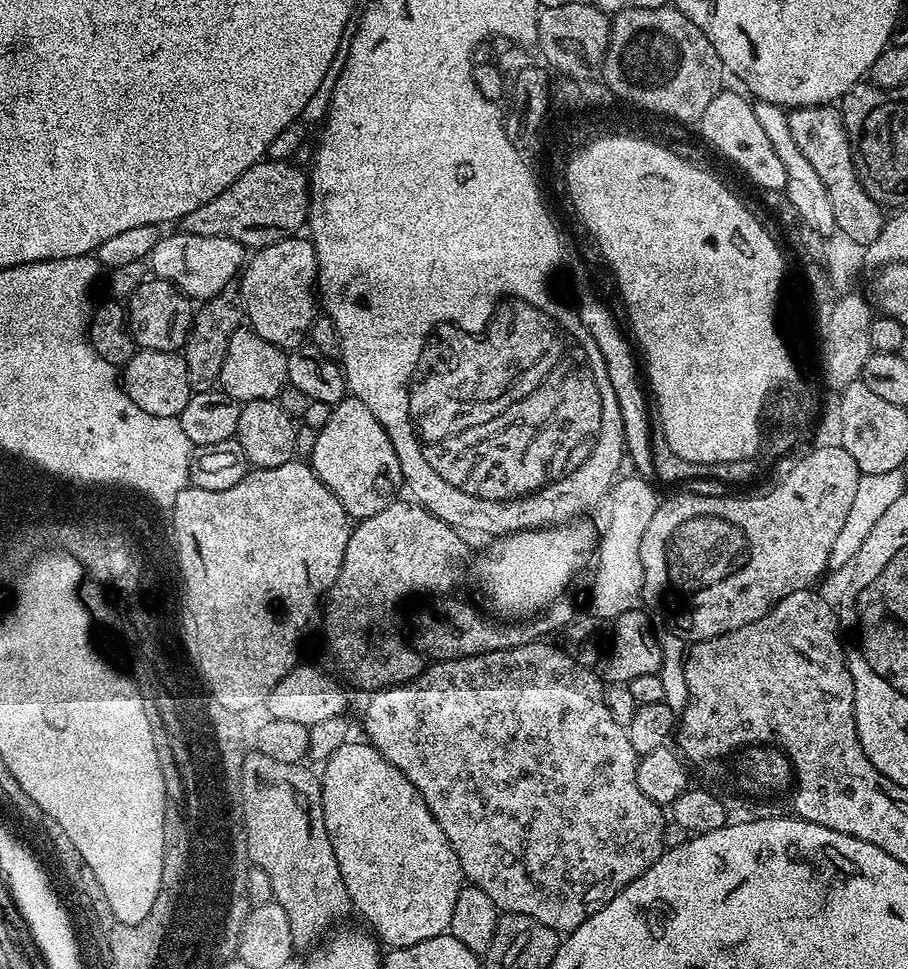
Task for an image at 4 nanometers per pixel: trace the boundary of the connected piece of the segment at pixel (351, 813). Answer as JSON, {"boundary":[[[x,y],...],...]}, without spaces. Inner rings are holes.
{"boundary":[[[364,740],[361,742],[346,741],[325,761],[322,769],[324,772],[321,771],[320,774],[321,789],[318,797],[319,801],[322,802],[322,806],[320,806],[321,820],[326,825],[327,836],[334,848],[339,870],[342,873],[342,880],[346,884],[349,903],[353,909],[355,911],[357,909],[372,926],[373,930],[371,929],[371,931],[377,936],[377,939],[382,942],[384,940],[388,944],[387,947],[390,948],[414,946],[414,942],[426,942],[426,938],[445,935],[450,926],[450,914],[454,914],[454,902],[458,902],[458,894],[462,887],[462,873],[458,858],[454,854],[442,826],[438,826],[434,814],[426,806],[420,791],[402,774],[400,768],[390,763],[377,748]]]}

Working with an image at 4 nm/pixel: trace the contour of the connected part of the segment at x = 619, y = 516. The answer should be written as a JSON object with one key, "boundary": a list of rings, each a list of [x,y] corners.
{"boundary":[[[624,474],[612,485],[612,490],[606,497],[608,525],[604,532],[602,528],[598,540],[600,561],[596,564],[596,577],[592,580],[591,615],[615,618],[633,611],[639,605],[636,603],[641,603],[644,579],[640,565],[640,543],[642,534],[646,534],[646,526],[650,526],[650,518],[654,518],[654,510],[661,501],[652,487],[654,484],[651,480],[643,480],[635,474]]]}

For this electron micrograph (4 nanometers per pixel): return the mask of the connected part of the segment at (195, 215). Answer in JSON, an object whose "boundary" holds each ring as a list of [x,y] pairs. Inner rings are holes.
{"boundary":[[[269,160],[250,166],[250,170],[237,178],[218,198],[210,198],[210,202],[202,202],[195,210],[190,210],[178,222],[179,231],[186,234],[198,234],[202,238],[230,238],[244,245],[245,249],[255,250],[264,248],[274,242],[282,242],[286,238],[297,235],[305,227],[308,219],[308,193],[310,191],[310,176],[296,165],[287,160]]]}

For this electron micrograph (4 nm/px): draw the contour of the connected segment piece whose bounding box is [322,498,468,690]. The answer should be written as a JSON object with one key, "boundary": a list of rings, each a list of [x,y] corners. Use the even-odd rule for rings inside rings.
{"boundary":[[[397,498],[392,501],[390,506],[386,506],[386,510],[378,510],[378,514],[368,516],[364,520],[359,521],[353,527],[348,545],[346,546],[346,554],[342,566],[338,570],[338,578],[328,587],[326,599],[322,604],[322,620],[324,616],[324,644],[328,647],[328,656],[336,663],[336,668],[342,675],[348,676],[348,680],[352,684],[357,684],[360,688],[368,688],[367,690],[379,690],[389,687],[393,684],[404,684],[408,680],[413,680],[415,676],[419,676],[426,667],[426,660],[423,655],[407,639],[404,640],[387,640],[380,632],[372,632],[372,628],[368,624],[380,624],[392,612],[392,607],[395,606],[399,600],[404,600],[407,596],[420,596],[423,592],[444,592],[440,594],[448,594],[452,587],[459,582],[464,576],[464,563],[468,560],[468,548],[464,545],[464,540],[451,528],[452,524],[447,520],[441,520],[431,510],[424,507],[419,502],[411,502],[407,504],[403,498]]]}

